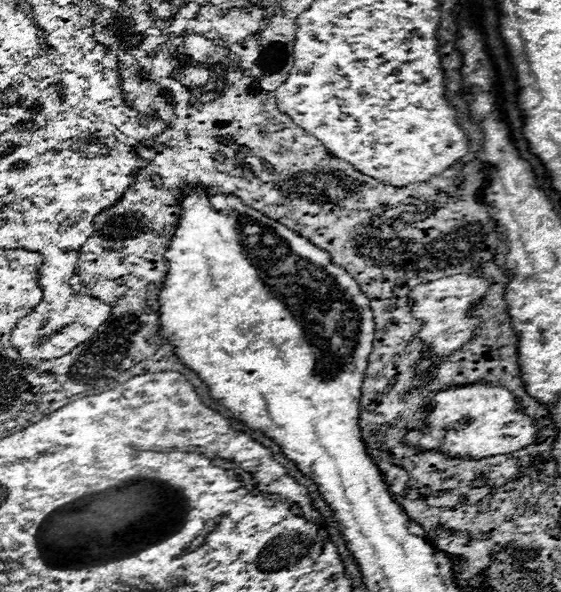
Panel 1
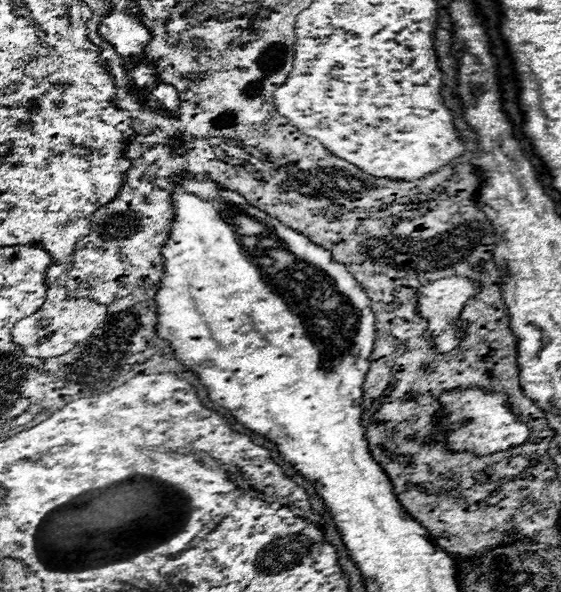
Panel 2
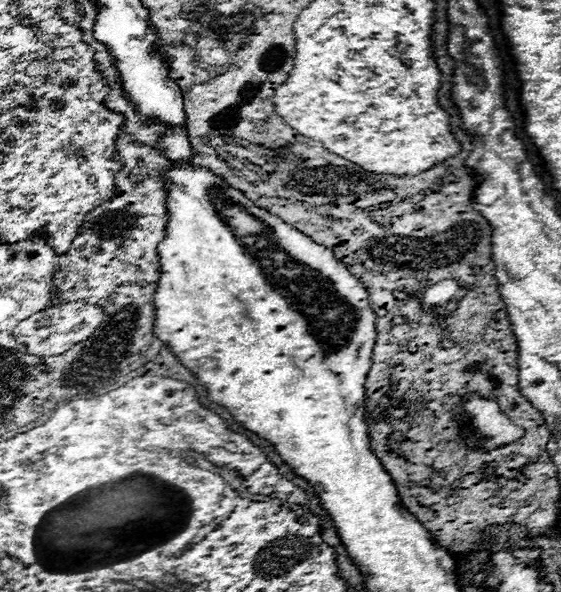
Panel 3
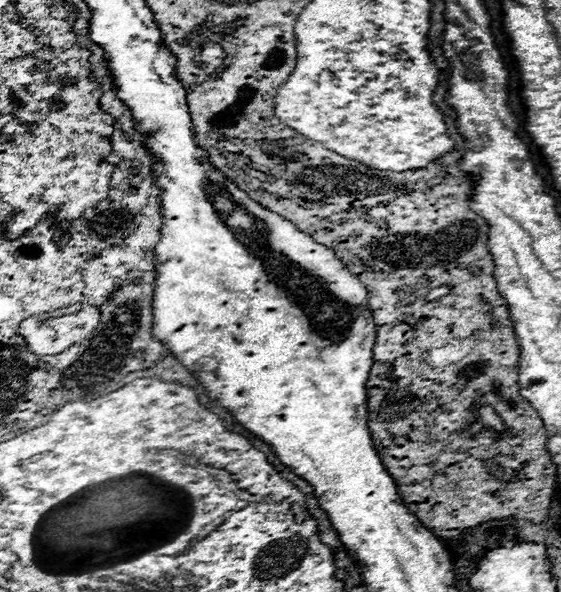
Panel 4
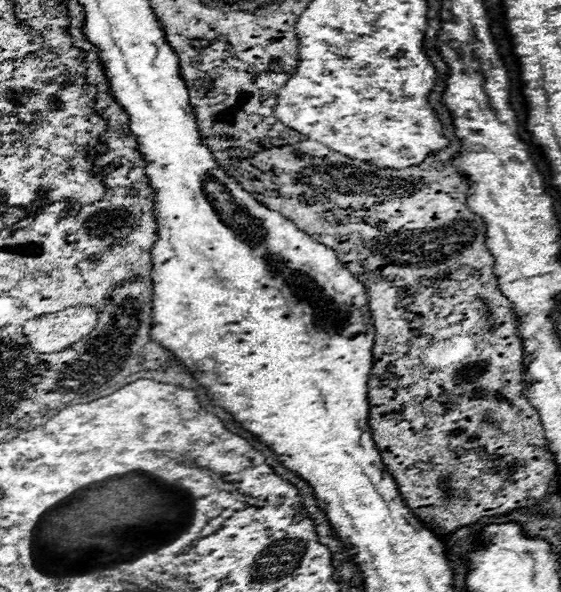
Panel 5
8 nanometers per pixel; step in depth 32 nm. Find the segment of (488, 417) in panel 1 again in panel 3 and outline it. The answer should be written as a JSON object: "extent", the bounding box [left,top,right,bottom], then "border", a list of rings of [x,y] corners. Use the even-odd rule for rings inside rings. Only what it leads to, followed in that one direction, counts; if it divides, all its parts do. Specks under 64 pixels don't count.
{"extent":[466,396,524,450],"border":[[[480,396],[468,398],[466,414],[472,416],[472,426],[478,428],[476,434],[490,438],[490,442],[486,444],[488,450],[494,446],[518,440],[524,434],[522,428],[516,428],[508,422],[508,418],[498,410],[496,402],[482,400]]]}

